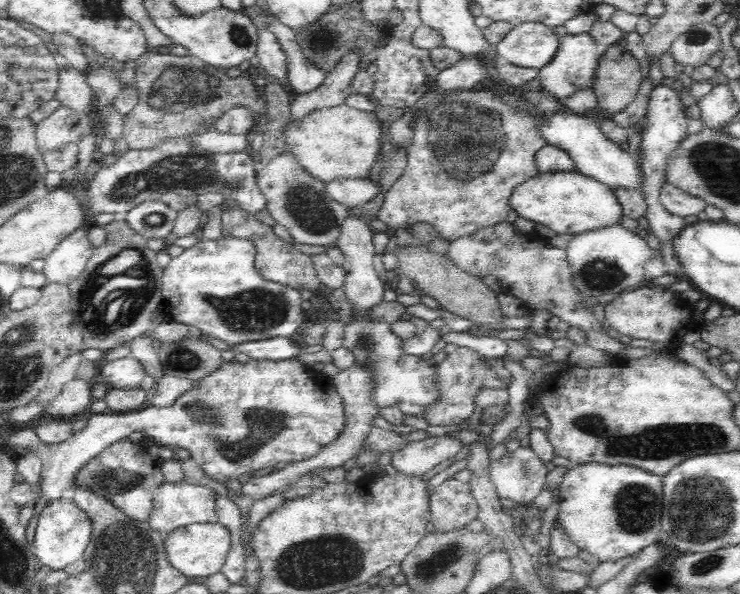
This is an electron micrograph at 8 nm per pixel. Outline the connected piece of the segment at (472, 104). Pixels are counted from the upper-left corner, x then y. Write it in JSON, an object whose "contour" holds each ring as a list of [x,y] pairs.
{"contour":[[[435,78],[430,80],[424,95],[412,107],[408,107],[413,120],[410,120],[412,136],[406,146],[405,171],[386,192],[374,218],[384,222],[393,236],[404,232],[414,222],[426,222],[436,229],[442,239],[450,242],[506,221],[514,189],[539,173],[535,158],[538,150],[548,145],[542,138],[539,124],[561,110],[560,100],[542,88],[518,89],[514,94],[498,94],[474,86],[470,90],[443,92],[437,88]]]}

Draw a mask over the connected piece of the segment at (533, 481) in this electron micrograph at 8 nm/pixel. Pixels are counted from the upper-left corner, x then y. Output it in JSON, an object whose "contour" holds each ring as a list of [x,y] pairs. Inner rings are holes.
{"contour":[[[529,446],[506,452],[498,460],[489,458],[488,475],[498,498],[528,503],[546,484],[547,466]]]}

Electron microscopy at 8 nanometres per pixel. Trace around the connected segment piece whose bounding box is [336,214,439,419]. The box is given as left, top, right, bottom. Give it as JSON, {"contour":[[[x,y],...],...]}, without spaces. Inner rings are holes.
{"contour":[[[367,215],[363,216],[347,216],[345,218],[345,221],[342,225],[342,230],[340,233],[339,240],[337,241],[337,245],[344,255],[344,262],[342,262],[342,268],[345,270],[345,283],[343,284],[343,291],[344,291],[344,297],[346,297],[346,301],[348,301],[348,322],[345,323],[344,330],[343,330],[343,336],[342,336],[342,344],[340,346],[344,347],[344,349],[352,352],[352,355],[354,355],[354,363],[360,365],[360,367],[364,367],[368,373],[370,373],[370,377],[372,377],[372,404],[374,404],[374,407],[376,407],[376,412],[379,412],[379,410],[382,410],[386,407],[396,407],[396,409],[400,410],[404,416],[412,416],[416,418],[423,418],[425,410],[429,409],[439,397],[439,380],[437,379],[437,366],[438,363],[434,361],[432,358],[428,358],[426,360],[425,358],[421,356],[412,356],[411,354],[408,354],[405,350],[403,350],[403,344],[404,340],[402,340],[393,330],[391,327],[391,324],[388,324],[387,322],[384,322],[383,320],[374,320],[371,317],[371,312],[373,311],[374,307],[377,307],[379,304],[382,304],[386,302],[384,300],[384,277],[383,273],[380,271],[378,266],[378,257],[375,253],[375,247],[372,242],[372,237],[374,234],[372,233],[372,230],[368,227],[369,225],[369,217]]]}

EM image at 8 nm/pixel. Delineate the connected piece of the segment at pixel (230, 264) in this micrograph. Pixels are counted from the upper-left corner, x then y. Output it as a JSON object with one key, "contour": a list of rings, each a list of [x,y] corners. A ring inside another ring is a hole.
{"contour":[[[246,238],[202,239],[163,269],[160,308],[172,321],[190,324],[229,347],[291,336],[307,325],[298,289],[267,281],[256,270],[257,247]]]}

